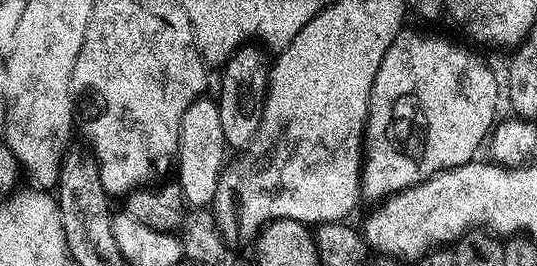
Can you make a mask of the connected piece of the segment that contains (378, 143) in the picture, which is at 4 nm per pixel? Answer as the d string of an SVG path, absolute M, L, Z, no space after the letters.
M406 26L396 34L392 46L388 46L370 91L370 117L366 120L362 168L365 195L385 198L408 186L416 186L438 172L469 164L475 159L474 136L486 138L491 135L496 124L496 78L487 61L473 56L469 47L458 44L421 36L416 29Z

